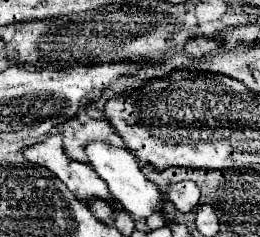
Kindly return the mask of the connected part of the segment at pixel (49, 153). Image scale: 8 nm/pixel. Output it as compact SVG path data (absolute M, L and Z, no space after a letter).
M53 134L45 142L25 148L23 156L31 164L51 170L59 180L63 180L69 186L69 190L81 202L85 202L89 198L99 198L99 200L113 204L115 198L109 192L107 184L97 176L97 172L89 164L69 160L63 146L61 146L61 140L63 140L61 134Z

